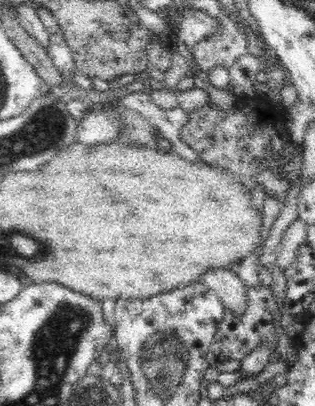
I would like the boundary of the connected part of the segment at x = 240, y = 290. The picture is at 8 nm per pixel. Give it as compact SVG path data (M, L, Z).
M224 268L209 269L201 282L217 293L225 308L240 314L247 306L247 286L238 278L236 272Z

